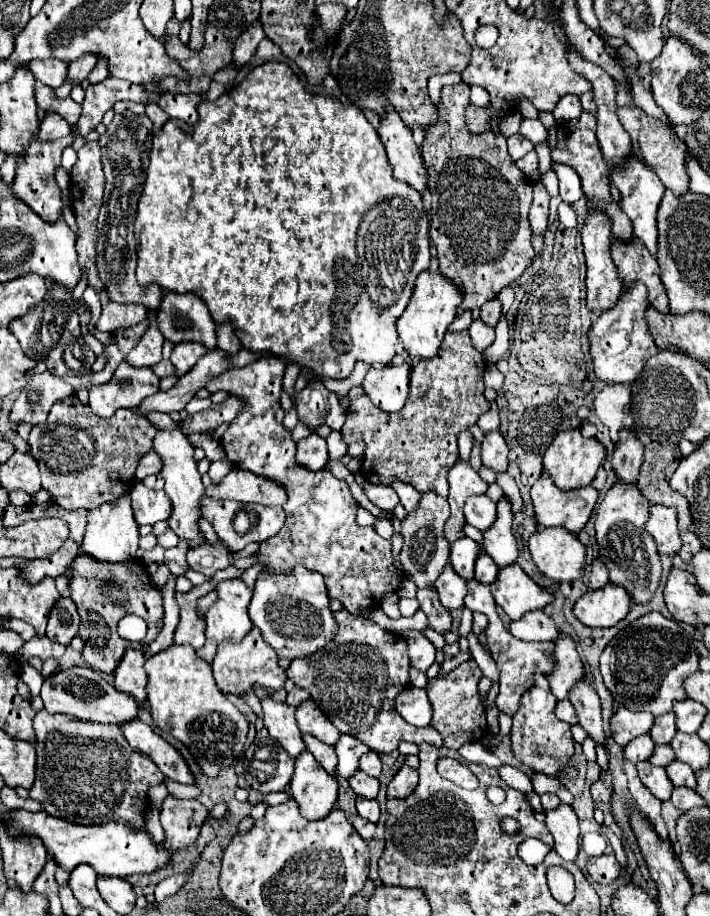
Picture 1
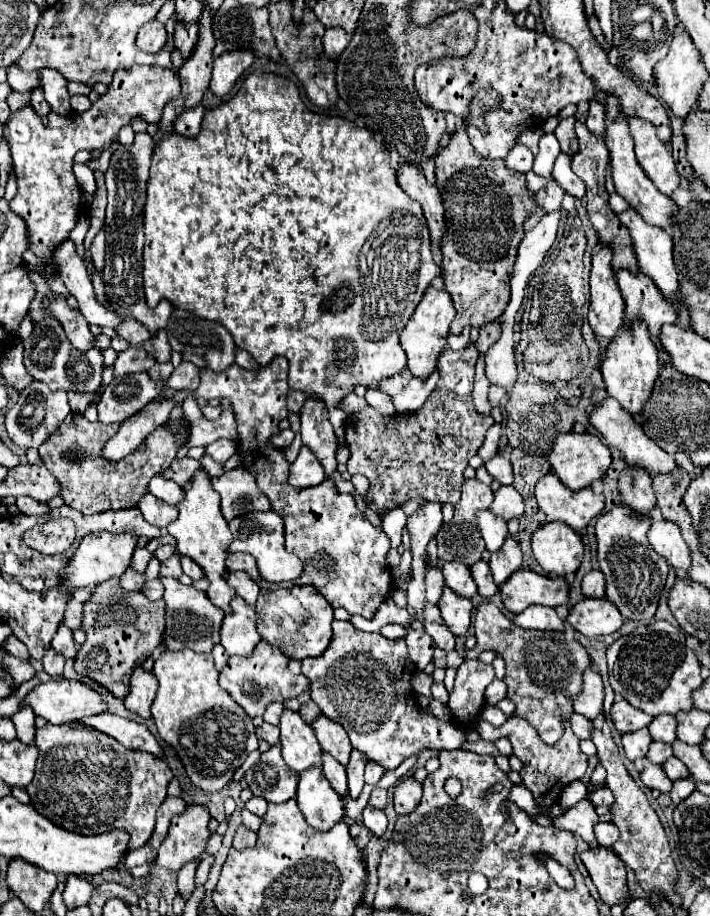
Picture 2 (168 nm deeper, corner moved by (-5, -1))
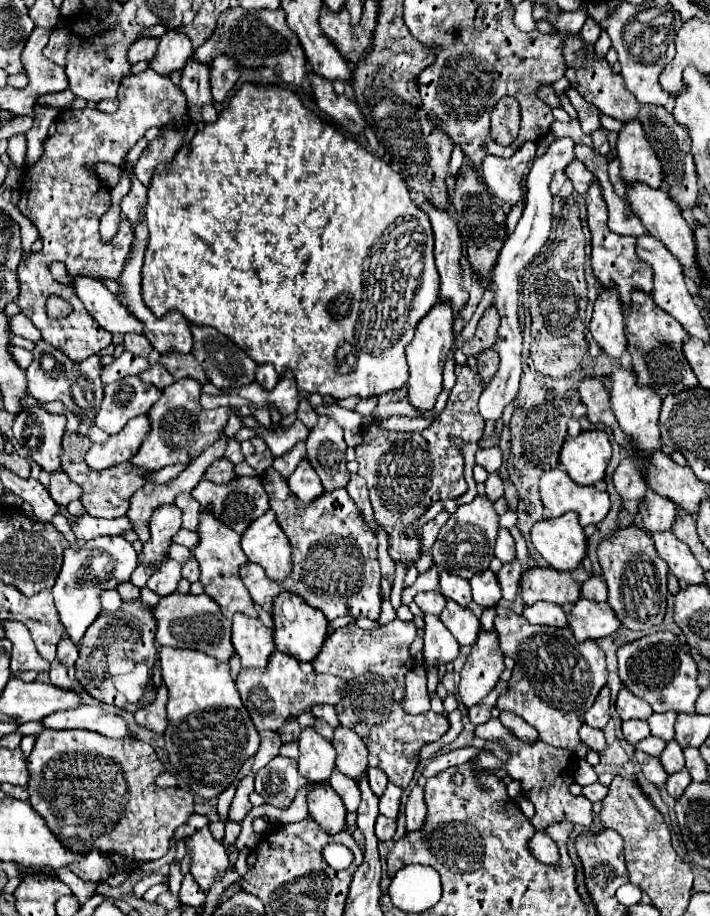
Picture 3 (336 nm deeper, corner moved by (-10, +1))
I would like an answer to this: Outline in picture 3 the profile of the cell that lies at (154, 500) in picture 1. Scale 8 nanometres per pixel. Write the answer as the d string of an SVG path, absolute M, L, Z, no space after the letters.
M163 505L155 511L155 517L151 517L151 539L143 543L139 563L157 567L169 557L171 539L181 529L181 513L177 505Z

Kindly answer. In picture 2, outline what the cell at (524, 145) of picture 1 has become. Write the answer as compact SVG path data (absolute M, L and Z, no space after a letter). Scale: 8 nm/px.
M514 145L514 171L520 171L520 173L528 173L532 169L532 161L534 161L534 155L528 147L524 145Z

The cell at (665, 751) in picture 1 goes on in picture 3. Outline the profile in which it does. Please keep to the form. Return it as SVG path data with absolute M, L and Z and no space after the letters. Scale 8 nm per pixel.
M649 735L649 737L645 737L643 741L639 741L637 745L635 745L635 749L639 749L639 751L645 751L647 755L653 755L653 757L659 757L659 753L663 753L663 749L665 749L665 741L659 741L659 737L653 737L653 735Z

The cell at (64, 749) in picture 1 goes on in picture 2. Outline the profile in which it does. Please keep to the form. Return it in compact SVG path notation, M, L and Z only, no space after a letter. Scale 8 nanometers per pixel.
M46 723L42 729L36 729L34 743L40 755L36 763L36 775L26 787L26 791L30 795L30 803L38 813L68 831L84 835L98 835L110 829L124 829L130 833L130 849L138 849L150 839L154 831L156 811L166 799L166 787L172 779L172 771L168 769L164 759L158 759L144 751L126 749L114 737L104 735L102 731L96 731L82 723Z

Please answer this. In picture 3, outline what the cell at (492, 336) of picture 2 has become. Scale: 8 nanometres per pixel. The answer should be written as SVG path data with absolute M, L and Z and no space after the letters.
M497 351L483 353L483 357L479 357L479 361L477 361L477 367L479 367L481 385L483 385L483 389L485 389L485 387L491 383L493 375L497 373L497 367L499 367L499 355L497 355Z

